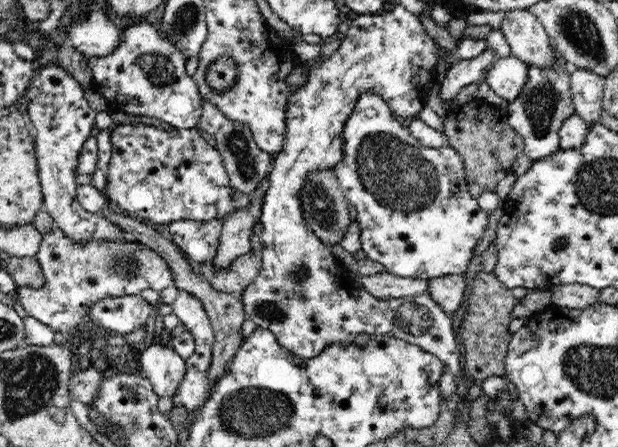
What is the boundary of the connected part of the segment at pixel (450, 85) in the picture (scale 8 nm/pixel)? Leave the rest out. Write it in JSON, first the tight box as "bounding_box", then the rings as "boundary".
{"bounding_box":[440,47,496,102],"boundary":[[[487,47],[479,56],[471,60],[461,60],[446,72],[446,78],[440,82],[440,98],[451,102],[456,94],[468,84],[478,83],[485,77],[484,73],[496,62],[495,49]]]}

